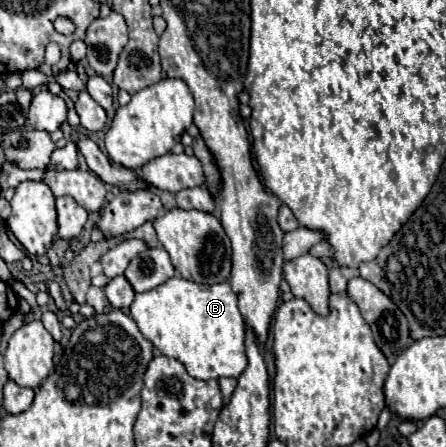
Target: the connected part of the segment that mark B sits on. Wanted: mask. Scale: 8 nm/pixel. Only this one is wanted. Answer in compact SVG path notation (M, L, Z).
M172 276L164 284L136 294L130 306L130 316L132 314L142 336L150 340L160 354L182 362L190 376L198 380L222 376L238 378L244 372L246 324L238 310L236 294L232 294L228 282L198 284L180 276Z

